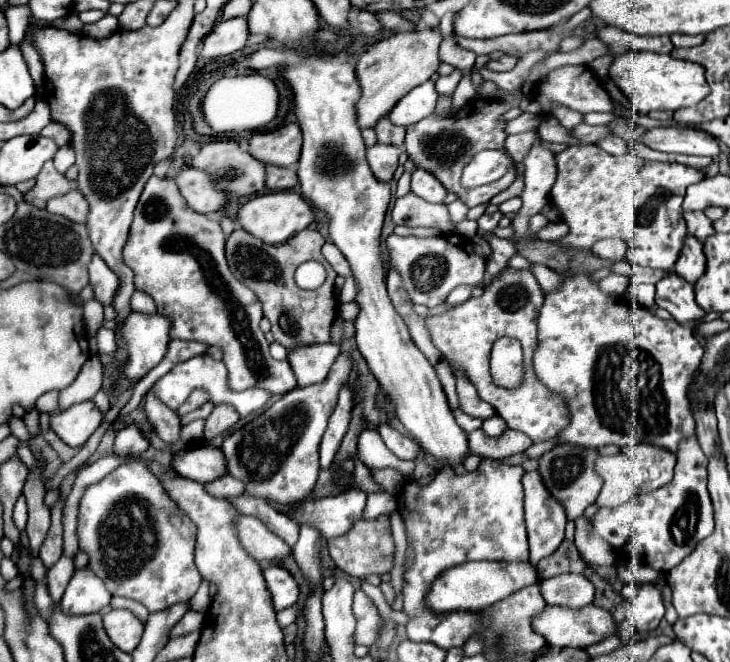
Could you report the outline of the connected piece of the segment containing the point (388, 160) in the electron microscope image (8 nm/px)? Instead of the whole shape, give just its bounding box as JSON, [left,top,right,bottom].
[367,143,401,181]

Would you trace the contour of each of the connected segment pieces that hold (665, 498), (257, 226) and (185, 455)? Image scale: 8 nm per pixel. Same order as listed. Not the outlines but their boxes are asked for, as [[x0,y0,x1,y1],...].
[[593,437,713,573],[237,189,315,245],[173,443,227,485]]

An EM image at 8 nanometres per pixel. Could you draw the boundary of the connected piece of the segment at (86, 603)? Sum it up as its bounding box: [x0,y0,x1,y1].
[61,567,111,615]

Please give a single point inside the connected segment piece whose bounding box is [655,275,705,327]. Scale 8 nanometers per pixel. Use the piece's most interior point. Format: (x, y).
(672, 293)

